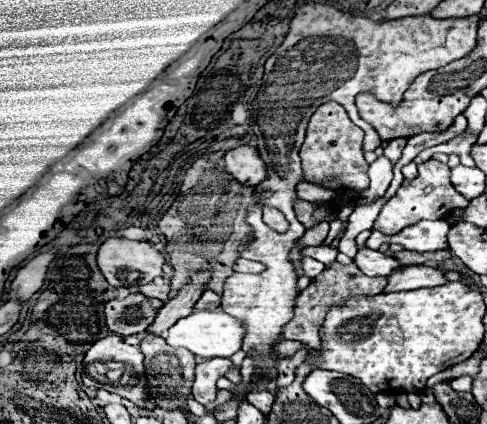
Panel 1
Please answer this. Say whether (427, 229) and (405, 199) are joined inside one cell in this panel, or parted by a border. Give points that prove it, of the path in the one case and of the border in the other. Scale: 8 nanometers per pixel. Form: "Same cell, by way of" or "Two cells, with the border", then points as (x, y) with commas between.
Two cells, with the border (373, 229), (386, 236), (395, 236), (403, 232), (404, 228), (412, 227), (422, 220), (436, 221), (446, 219)

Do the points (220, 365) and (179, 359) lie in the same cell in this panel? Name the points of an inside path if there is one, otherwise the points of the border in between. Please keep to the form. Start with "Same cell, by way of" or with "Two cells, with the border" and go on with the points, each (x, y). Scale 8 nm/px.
Two cells, with the border (192, 396), (191, 389), (195, 378), (195, 367), (198, 363), (198, 360)

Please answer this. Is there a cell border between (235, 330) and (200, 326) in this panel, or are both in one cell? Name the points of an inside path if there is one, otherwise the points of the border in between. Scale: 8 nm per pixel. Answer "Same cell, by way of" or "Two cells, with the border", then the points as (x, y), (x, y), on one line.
Same cell, by way of (216, 330)

